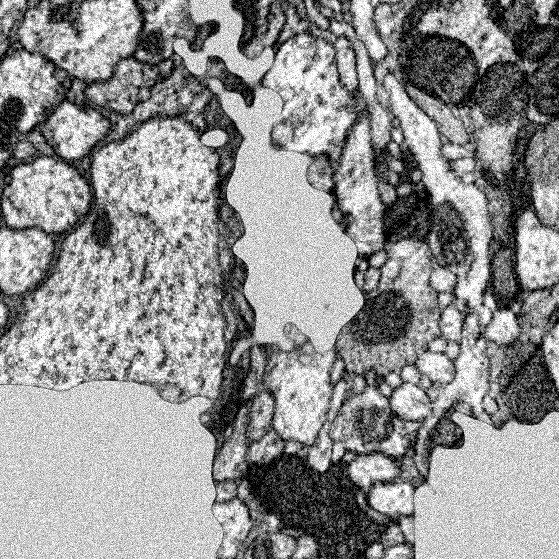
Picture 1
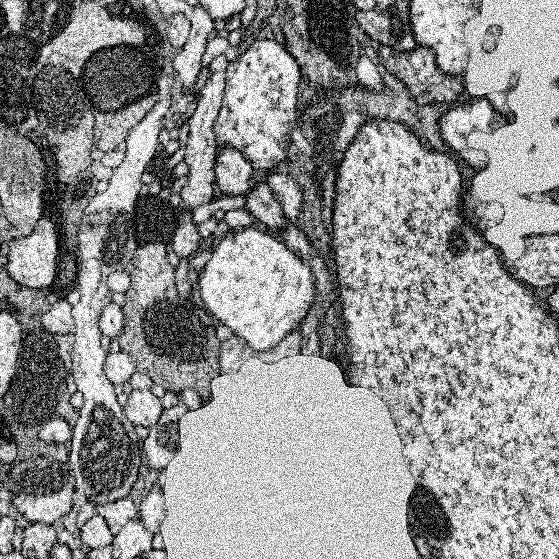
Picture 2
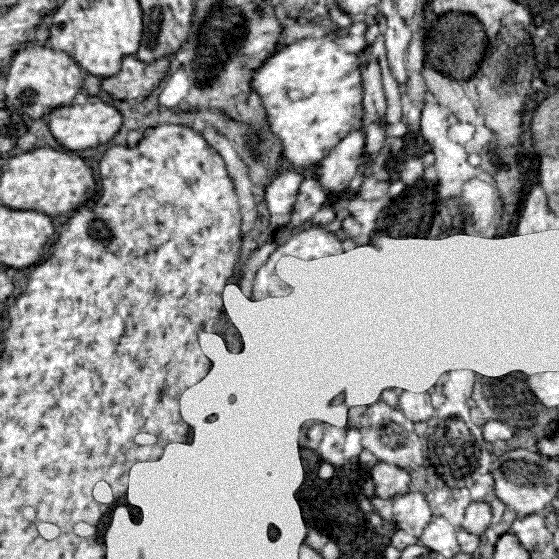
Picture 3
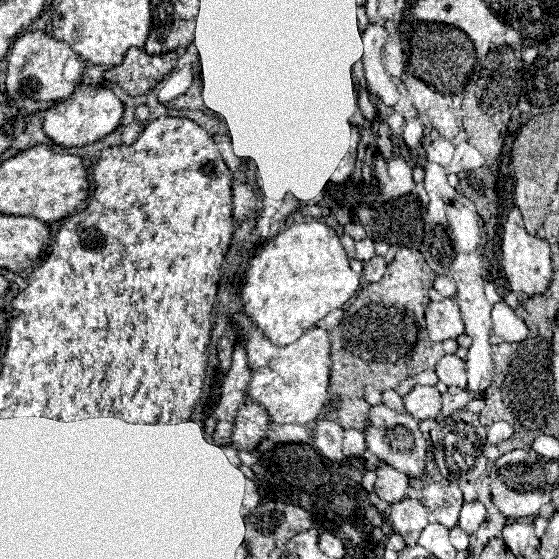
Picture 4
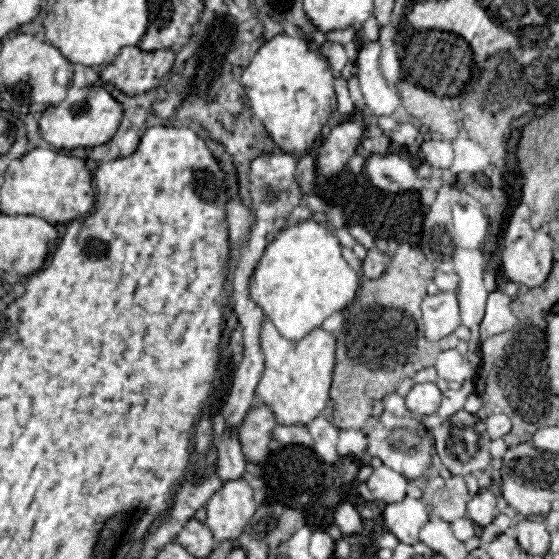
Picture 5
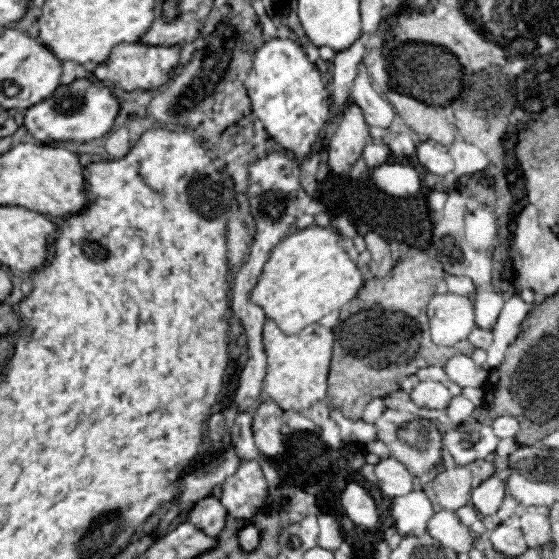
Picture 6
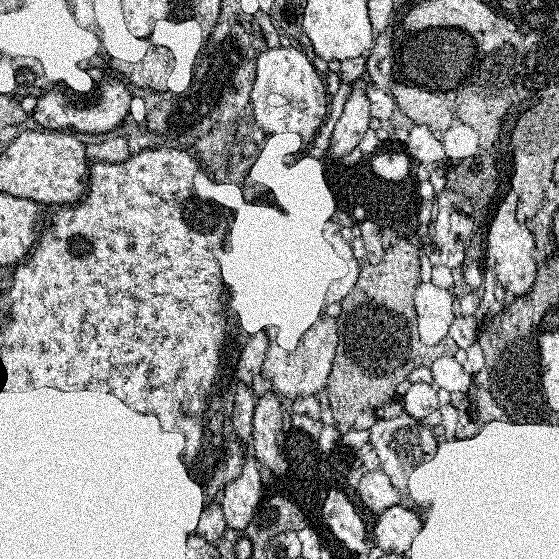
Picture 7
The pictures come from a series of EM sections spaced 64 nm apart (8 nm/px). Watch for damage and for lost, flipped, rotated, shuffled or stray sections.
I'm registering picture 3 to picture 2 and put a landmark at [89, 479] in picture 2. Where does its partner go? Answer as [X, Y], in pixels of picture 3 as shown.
[475, 472]

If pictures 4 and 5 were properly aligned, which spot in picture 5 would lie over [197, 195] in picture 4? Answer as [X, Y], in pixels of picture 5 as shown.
[195, 211]

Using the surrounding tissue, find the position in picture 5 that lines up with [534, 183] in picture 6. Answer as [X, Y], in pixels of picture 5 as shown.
[531, 182]

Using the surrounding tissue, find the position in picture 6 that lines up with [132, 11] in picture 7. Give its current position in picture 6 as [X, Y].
[117, 14]

